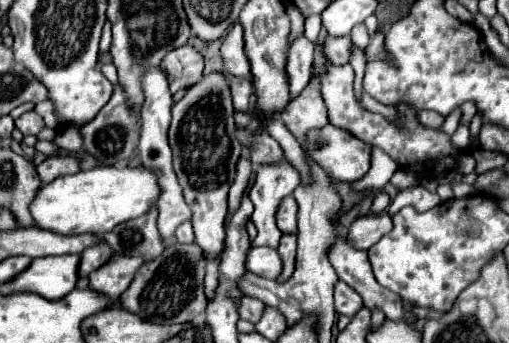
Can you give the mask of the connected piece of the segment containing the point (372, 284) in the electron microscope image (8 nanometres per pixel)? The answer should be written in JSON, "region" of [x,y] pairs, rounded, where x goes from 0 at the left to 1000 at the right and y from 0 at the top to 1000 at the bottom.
{"region":[[[660,697],[644,732],[644,755],[668,819],[684,825],[711,872],[723,901],[747,895],[762,930],[794,930],[794,895],[782,860],[758,848],[731,802],[731,778],[719,732],[684,720],[676,697]]]}

